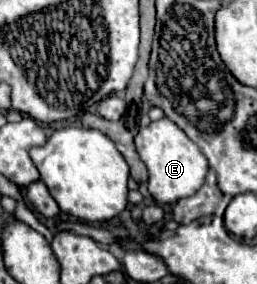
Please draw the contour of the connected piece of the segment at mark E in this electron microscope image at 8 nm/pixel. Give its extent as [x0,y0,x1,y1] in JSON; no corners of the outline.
[136,119,208,205]

